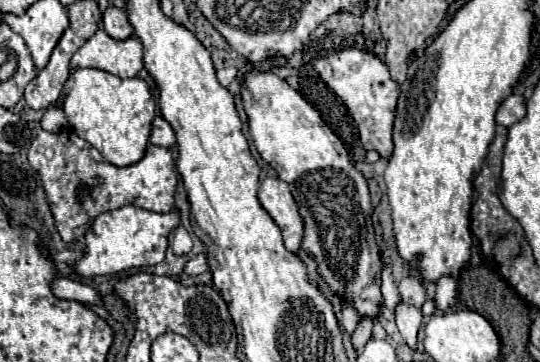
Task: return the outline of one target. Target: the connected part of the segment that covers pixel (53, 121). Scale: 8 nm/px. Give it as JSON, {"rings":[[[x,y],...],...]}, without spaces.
{"rings":[[[50,107],[50,109],[46,109],[44,115],[42,115],[40,125],[42,125],[44,131],[50,131],[50,133],[58,133],[60,129],[68,127],[66,117],[64,117],[64,111],[62,111],[60,107]]]}

